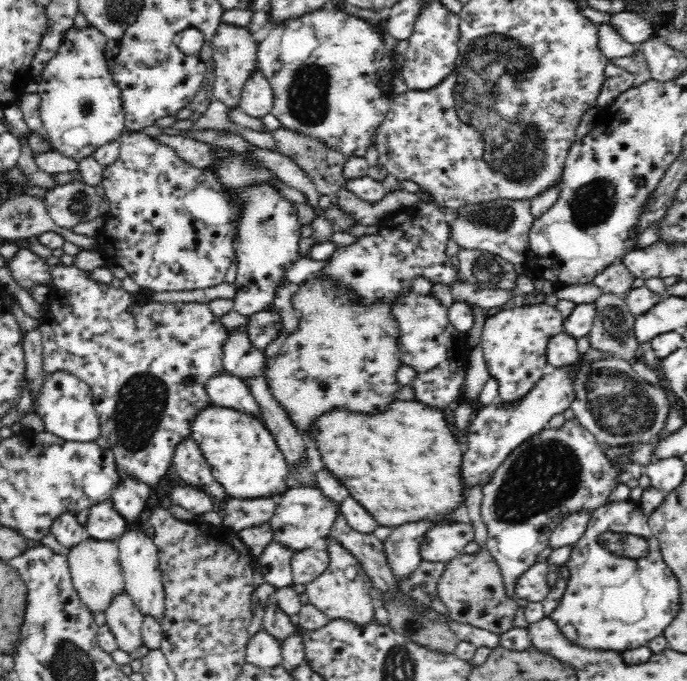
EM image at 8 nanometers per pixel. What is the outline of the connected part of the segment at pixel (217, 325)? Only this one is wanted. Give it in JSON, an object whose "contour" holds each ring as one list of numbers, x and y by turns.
{"contour":[[58,263,49,268,50,293,42,304,43,316,39,319,43,334,43,370,46,373,68,371,90,387,101,435,110,443,117,466,130,478,149,487,156,486,168,473,176,446,189,438,190,421,200,410,214,405,206,386,210,378,225,373,223,352,230,331,220,321,221,317,209,309,208,303,150,302,142,293,130,294,94,281,89,273,74,264]]}

